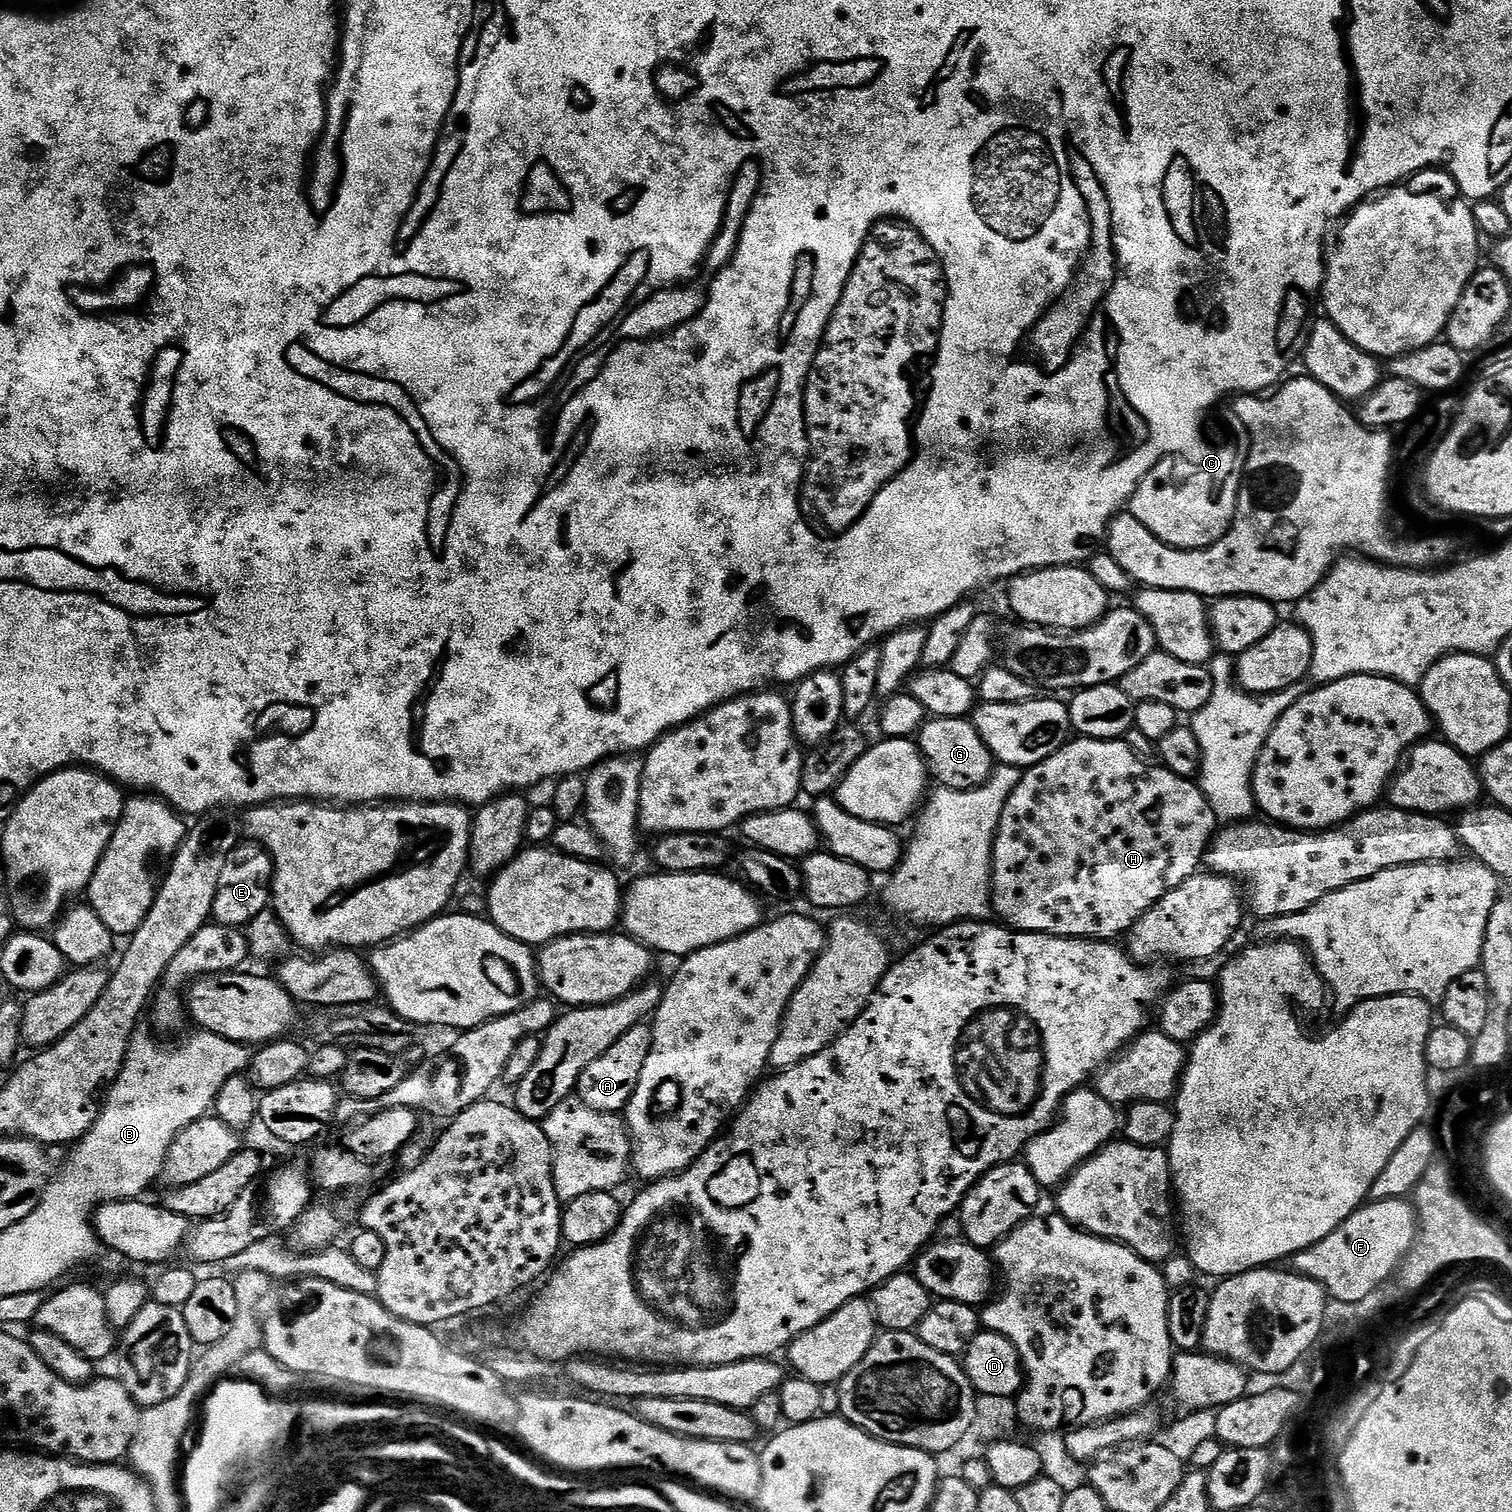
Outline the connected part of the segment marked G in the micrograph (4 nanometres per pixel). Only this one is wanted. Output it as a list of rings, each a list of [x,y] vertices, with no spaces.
[[[929,719],[918,733],[918,747],[924,756],[928,775],[937,785],[961,792],[982,786],[992,777],[994,767],[992,751],[988,749],[986,742],[982,742],[971,719]]]

